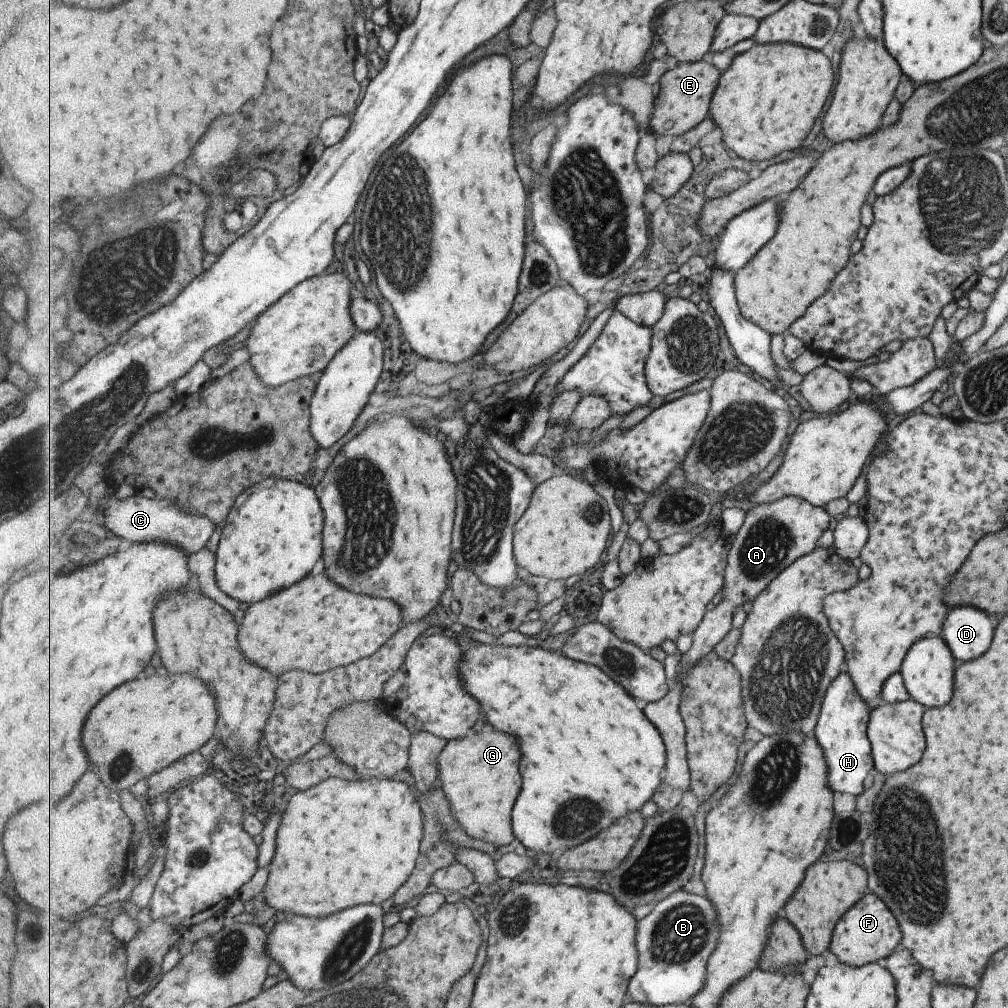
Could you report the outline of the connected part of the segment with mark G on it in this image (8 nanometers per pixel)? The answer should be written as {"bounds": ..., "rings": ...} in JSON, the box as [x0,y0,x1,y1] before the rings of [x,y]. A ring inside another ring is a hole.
{"bounds":[438,725,523,848],"rings":[[[487,725],[481,732],[449,741],[439,756],[438,779],[450,799],[451,814],[472,839],[483,840],[497,848],[511,844],[515,838],[514,808],[523,784],[519,770],[523,754],[519,746],[517,736]]]}

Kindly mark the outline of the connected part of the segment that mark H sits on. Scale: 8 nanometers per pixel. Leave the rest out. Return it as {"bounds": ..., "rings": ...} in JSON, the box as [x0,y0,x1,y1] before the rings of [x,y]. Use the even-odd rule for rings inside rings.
{"bounds":[813,670,872,796],"rings":[[[847,670],[839,673],[822,698],[821,713],[813,729],[815,742],[822,747],[826,755],[828,767],[827,783],[835,794],[851,794],[859,796],[863,792],[863,778],[872,768],[869,756],[869,739],[865,736],[865,722],[867,722],[867,702],[855,690],[854,680],[847,674]]]}

